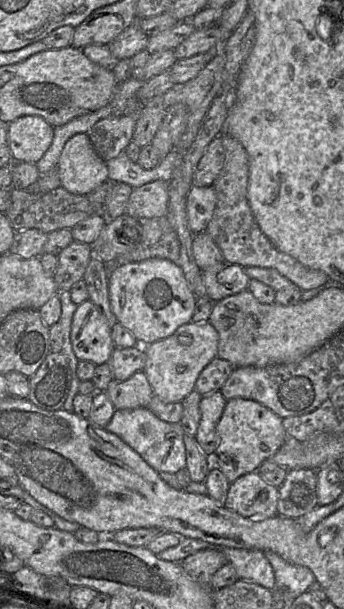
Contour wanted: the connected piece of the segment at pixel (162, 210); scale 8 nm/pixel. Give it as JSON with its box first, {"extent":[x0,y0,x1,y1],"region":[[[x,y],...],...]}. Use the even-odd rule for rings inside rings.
{"extent":[127,181,169,218],"region":[[[155,181],[134,188],[130,194],[127,214],[140,218],[157,218],[168,216],[169,183]]]}

